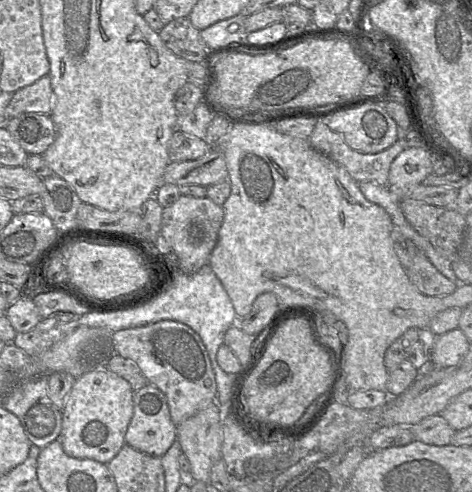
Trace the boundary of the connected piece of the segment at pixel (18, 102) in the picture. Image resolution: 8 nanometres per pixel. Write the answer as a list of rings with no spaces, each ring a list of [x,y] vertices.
[[[49,75],[43,76],[31,85],[13,93],[5,108],[5,122],[21,113],[34,112],[51,114],[54,94]]]

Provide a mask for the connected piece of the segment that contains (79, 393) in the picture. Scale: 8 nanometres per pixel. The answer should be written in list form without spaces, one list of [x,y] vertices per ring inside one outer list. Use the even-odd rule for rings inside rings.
[[[105,366],[95,367],[75,379],[62,409],[62,429],[56,440],[74,458],[107,464],[122,448],[133,416],[133,394],[129,382]]]

